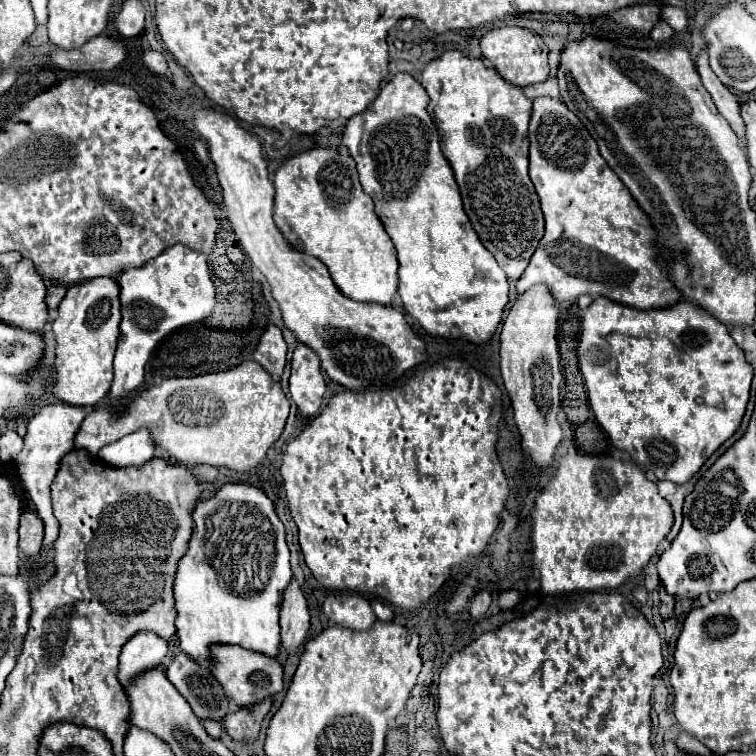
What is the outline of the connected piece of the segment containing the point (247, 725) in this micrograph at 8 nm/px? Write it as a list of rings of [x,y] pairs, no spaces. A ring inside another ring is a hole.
[[[261,703],[261,707],[253,707],[253,711],[245,711],[239,709],[235,713],[229,713],[225,717],[225,727],[227,733],[241,743],[253,743],[259,735],[261,723],[265,719],[265,715],[269,713],[271,703]]]

